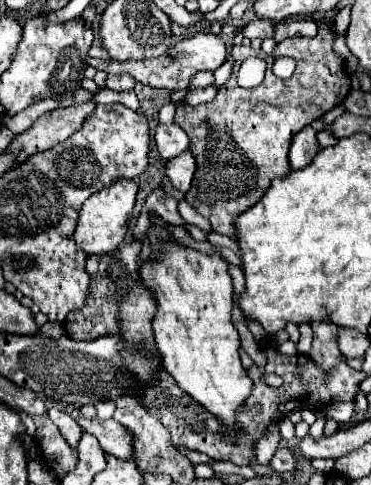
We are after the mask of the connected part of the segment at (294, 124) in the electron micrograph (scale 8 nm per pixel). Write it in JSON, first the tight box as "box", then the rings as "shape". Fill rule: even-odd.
{"box":[175,23,351,237],"shape":[[[321,23],[313,39],[285,39],[271,57],[261,49],[245,45],[233,47],[233,73],[227,83],[217,89],[217,97],[199,107],[177,105],[175,125],[183,127],[191,137],[191,153],[197,159],[197,171],[185,199],[197,213],[209,219],[213,231],[219,235],[235,237],[235,219],[263,197],[275,177],[285,177],[291,171],[287,151],[293,135],[323,117],[351,91],[343,61],[331,49],[333,39],[331,23]],[[251,55],[265,59],[267,71],[259,87],[243,89],[237,85],[237,69]],[[283,55],[291,55],[297,63],[293,77],[287,81],[277,79],[271,71],[273,61]],[[203,121],[211,121],[211,125],[205,127]]]}

